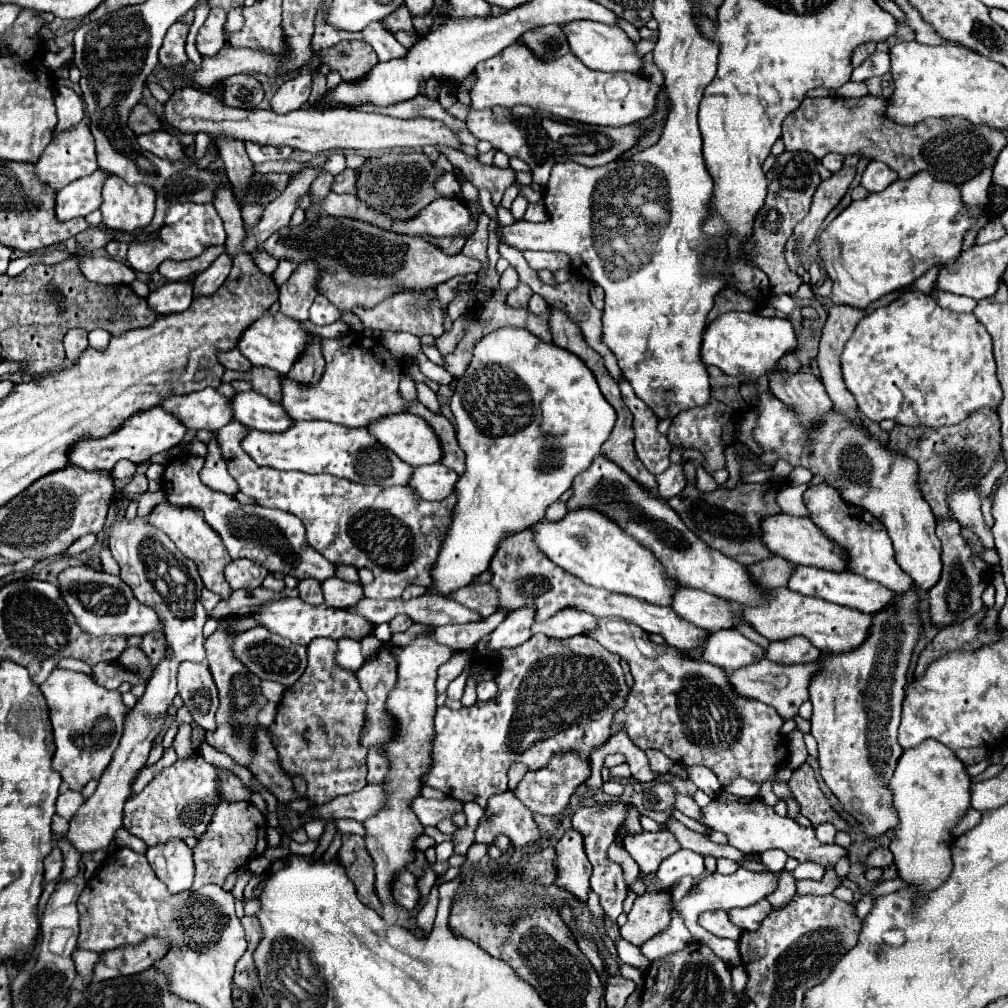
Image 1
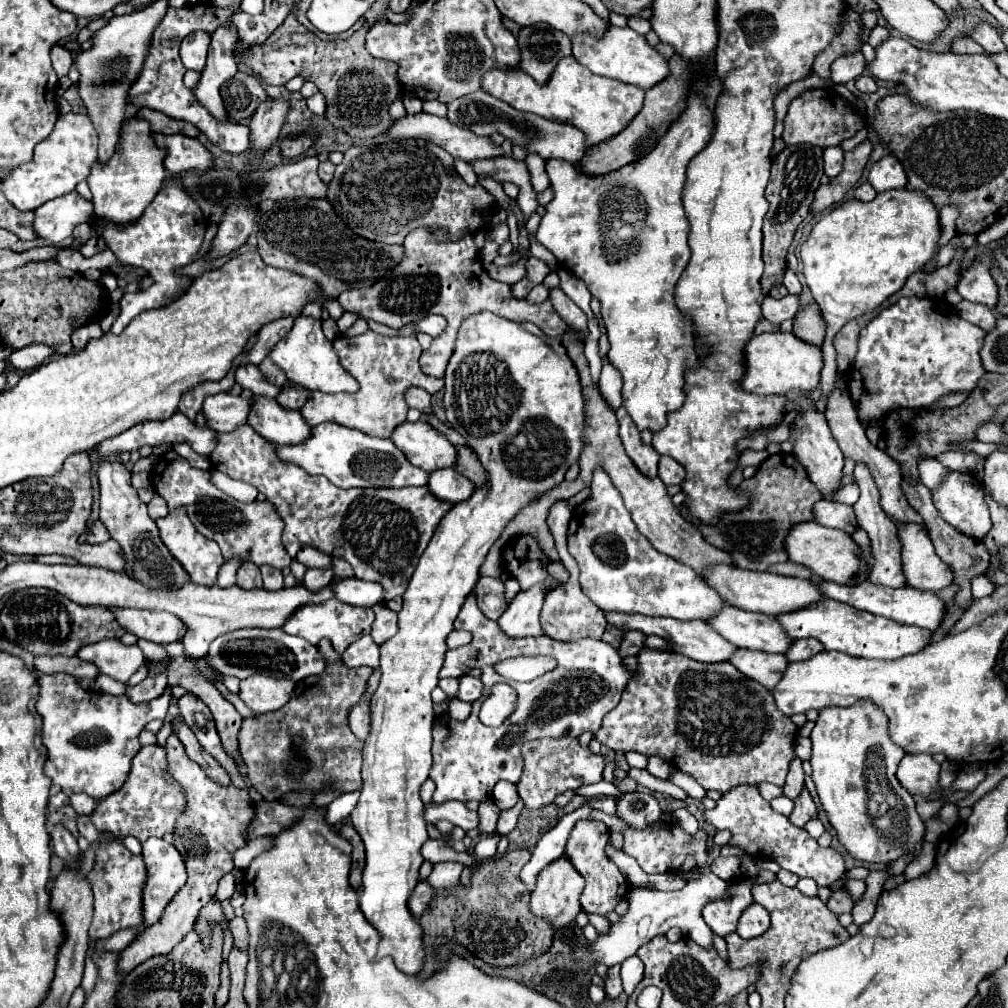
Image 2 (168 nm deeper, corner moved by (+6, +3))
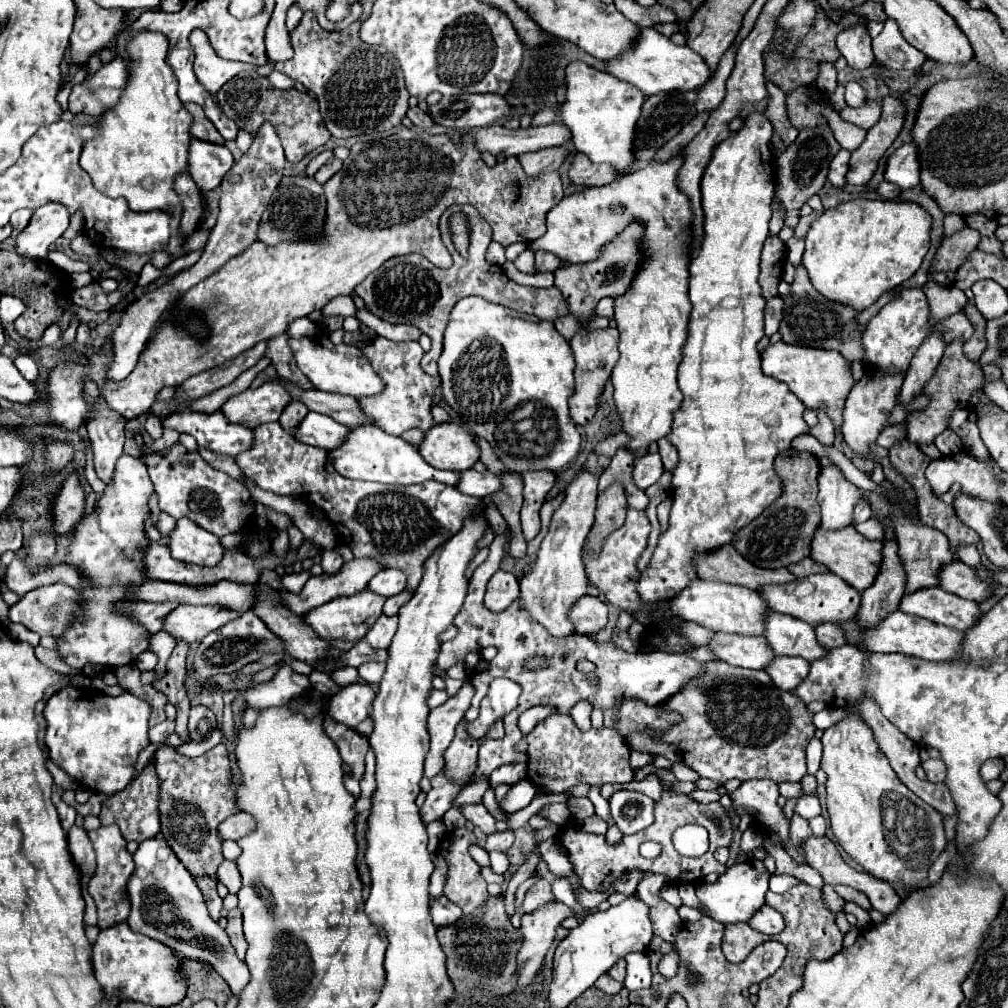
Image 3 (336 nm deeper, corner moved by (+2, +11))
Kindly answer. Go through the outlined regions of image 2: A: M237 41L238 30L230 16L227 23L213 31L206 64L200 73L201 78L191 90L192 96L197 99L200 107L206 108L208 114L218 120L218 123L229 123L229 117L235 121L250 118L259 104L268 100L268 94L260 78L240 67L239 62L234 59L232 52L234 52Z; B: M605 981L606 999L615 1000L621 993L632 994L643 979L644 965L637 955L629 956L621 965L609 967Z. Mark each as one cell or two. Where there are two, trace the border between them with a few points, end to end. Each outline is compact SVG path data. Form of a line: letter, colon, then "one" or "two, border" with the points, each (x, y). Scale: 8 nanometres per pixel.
A: two, border (240, 67), (219, 88), (223, 107), (230, 116)
B: two, border (620, 965), (619, 975), (624, 992)

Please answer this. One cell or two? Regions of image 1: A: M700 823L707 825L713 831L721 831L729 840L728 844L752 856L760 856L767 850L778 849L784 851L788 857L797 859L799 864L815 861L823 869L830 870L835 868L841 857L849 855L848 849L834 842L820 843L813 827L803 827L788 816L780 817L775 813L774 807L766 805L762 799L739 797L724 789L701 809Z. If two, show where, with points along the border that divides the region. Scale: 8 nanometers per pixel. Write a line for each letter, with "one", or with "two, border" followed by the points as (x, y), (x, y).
A: one

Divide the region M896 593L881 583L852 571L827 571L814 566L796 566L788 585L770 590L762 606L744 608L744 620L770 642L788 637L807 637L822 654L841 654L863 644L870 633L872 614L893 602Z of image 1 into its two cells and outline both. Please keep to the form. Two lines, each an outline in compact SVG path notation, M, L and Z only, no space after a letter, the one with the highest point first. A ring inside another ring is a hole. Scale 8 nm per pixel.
M796 566L786 586L791 591L796 591L801 595L819 597L819 599L825 599L825 601L830 603L852 607L852 609L857 609L857 611L867 614L876 614L884 611L884 608L887 608L896 596L896 593L891 592L891 589L887 589L881 583L865 579L862 575L856 575L852 571L827 571L814 566Z
M787 586L770 590L767 602L762 606L744 608L744 620L757 633L770 642L782 641L788 637L807 637L822 654L841 654L863 644L870 633L872 614L862 613L852 607L830 603L819 597L801 595Z

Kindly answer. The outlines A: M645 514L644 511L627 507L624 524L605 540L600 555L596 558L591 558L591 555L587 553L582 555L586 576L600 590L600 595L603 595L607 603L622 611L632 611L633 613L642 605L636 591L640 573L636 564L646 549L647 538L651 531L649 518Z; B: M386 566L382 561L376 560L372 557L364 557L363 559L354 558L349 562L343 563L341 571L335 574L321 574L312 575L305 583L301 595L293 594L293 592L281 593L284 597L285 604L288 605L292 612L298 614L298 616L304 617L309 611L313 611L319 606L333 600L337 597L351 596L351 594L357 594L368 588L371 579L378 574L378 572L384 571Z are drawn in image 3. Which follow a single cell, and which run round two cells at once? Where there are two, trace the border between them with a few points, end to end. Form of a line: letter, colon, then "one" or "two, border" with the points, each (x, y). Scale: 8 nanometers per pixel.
A: one
B: one

